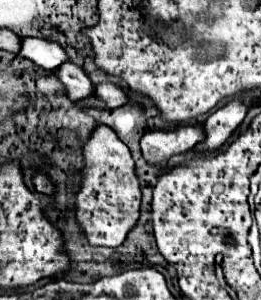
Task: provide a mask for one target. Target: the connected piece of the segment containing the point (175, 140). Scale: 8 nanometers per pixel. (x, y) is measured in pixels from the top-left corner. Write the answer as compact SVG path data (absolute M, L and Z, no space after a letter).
M181 125L177 129L149 129L141 137L141 153L147 163L163 163L173 155L189 151L201 141L201 125Z

